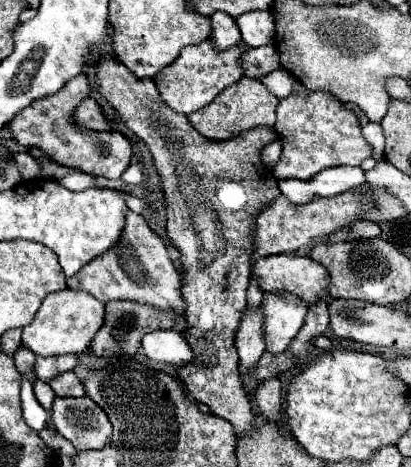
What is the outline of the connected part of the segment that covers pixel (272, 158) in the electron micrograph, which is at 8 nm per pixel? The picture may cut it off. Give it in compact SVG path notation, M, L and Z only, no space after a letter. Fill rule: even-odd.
M275 138L275 142L271 142L271 144L267 144L267 146L263 148L261 160L263 160L263 164L265 164L267 168L273 168L273 166L277 164L279 156L281 156L281 142L279 142L279 138Z

